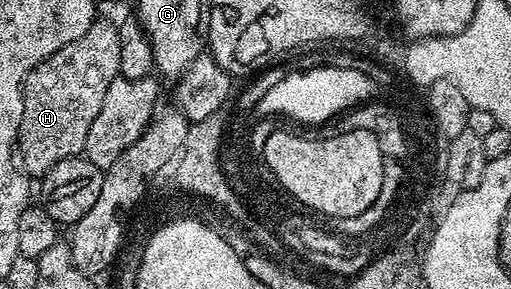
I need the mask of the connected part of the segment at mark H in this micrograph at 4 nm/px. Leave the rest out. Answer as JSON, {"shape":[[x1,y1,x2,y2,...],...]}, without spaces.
{"shape":[[95,28,83,33,84,45,69,54,68,69,58,73,49,88,24,88,22,122,20,133,16,135,16,148,22,150,26,146,28,150,26,172,29,177,42,178,58,162,83,153,90,125,106,99,110,82,116,79,121,41,116,40,115,31]]}

